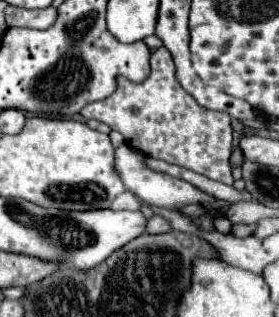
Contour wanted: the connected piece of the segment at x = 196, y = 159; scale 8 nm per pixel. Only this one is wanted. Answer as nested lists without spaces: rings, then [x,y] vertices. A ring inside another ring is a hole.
[[[158,47],[156,51],[152,51],[150,57],[150,75],[142,81],[142,83],[130,83],[128,79],[120,79],[118,77],[118,91],[114,91],[114,95],[102,99],[100,103],[90,103],[86,105],[80,115],[84,119],[98,119],[106,125],[110,125],[114,131],[122,133],[124,141],[138,149],[140,153],[154,157],[154,159],[162,159],[166,163],[174,163],[180,167],[186,167],[190,171],[196,171],[208,179],[232,185],[232,168],[228,165],[230,153],[232,153],[232,127],[230,127],[230,115],[226,113],[218,113],[218,111],[210,111],[200,107],[192,95],[188,95],[180,83],[174,79],[174,61],[170,57],[170,53],[166,51],[166,47]]]

